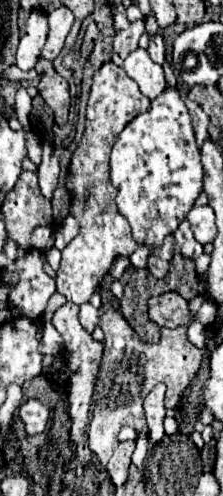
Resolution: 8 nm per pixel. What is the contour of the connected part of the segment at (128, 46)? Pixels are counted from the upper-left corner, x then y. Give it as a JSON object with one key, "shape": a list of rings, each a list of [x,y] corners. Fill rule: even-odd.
{"shape":[[[139,19],[139,21],[135,21],[135,23],[131,23],[129,25],[129,29],[125,29],[125,31],[117,31],[117,35],[115,35],[115,43],[113,43],[113,49],[115,49],[115,53],[121,57],[121,59],[125,59],[129,53],[133,53],[139,45],[139,37],[145,33],[145,25],[143,25],[143,21]]]}

